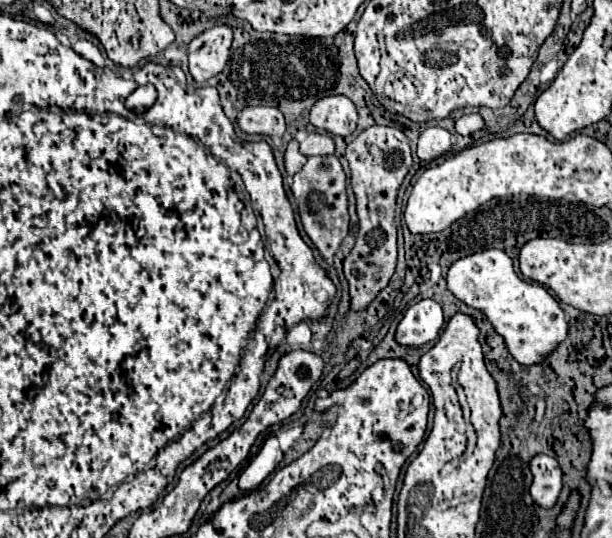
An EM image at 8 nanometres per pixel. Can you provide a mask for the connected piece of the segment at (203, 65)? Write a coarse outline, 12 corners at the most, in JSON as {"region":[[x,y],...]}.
{"region":[[211,27],[187,47],[189,73],[203,83],[225,69],[233,31]]}

